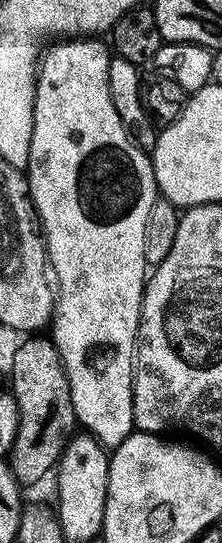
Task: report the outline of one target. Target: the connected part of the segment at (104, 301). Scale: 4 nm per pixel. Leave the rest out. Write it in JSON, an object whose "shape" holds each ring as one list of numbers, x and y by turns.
{"shape":[[70,36,45,47,38,63,38,83,34,86,32,144,24,173,30,184,30,201,34,204,36,218,44,235,48,265,56,279,52,341,70,385,74,417,77,425,85,433,92,435,100,445,113,448,120,445,129,434,135,433,132,412,134,363,138,345,138,321,142,311,142,291,146,289,148,277,148,267,144,260,144,228,148,228,148,212,152,212,152,204,158,201,160,195,154,179,154,164,151,155,130,137,130,131,126,129,126,125,122,123,116,112,116,107,112,105,112,92,108,92,108,68,112,50,106,42,104,44,102,41,103,39,98,36]]}

